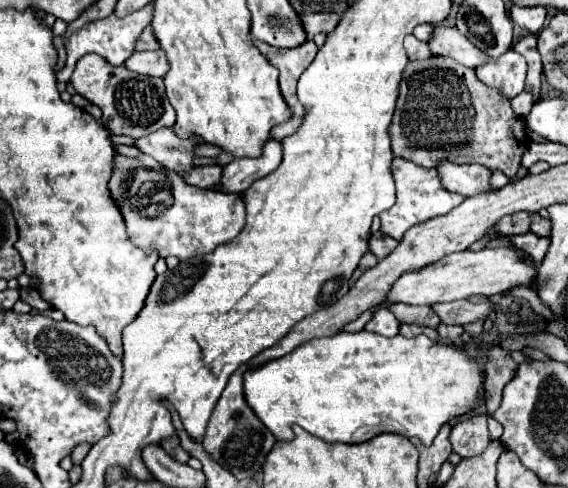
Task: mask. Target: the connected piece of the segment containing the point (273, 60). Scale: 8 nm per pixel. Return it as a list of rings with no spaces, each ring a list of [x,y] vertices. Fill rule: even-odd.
[[[254,40],[254,46],[268,58],[268,62],[272,66],[276,66],[280,70],[280,90],[282,90],[282,96],[286,98],[286,102],[290,104],[294,116],[292,120],[276,126],[272,130],[272,136],[276,140],[282,140],[290,134],[296,132],[296,128],[300,126],[302,118],[304,118],[304,104],[298,102],[298,96],[296,96],[296,84],[298,84],[298,78],[300,74],[312,64],[312,60],[316,58],[316,52],[318,52],[318,46],[308,40],[306,44],[298,46],[298,48],[288,48],[288,50],[278,50],[278,48],[272,48],[268,44],[264,44],[262,40]]]

